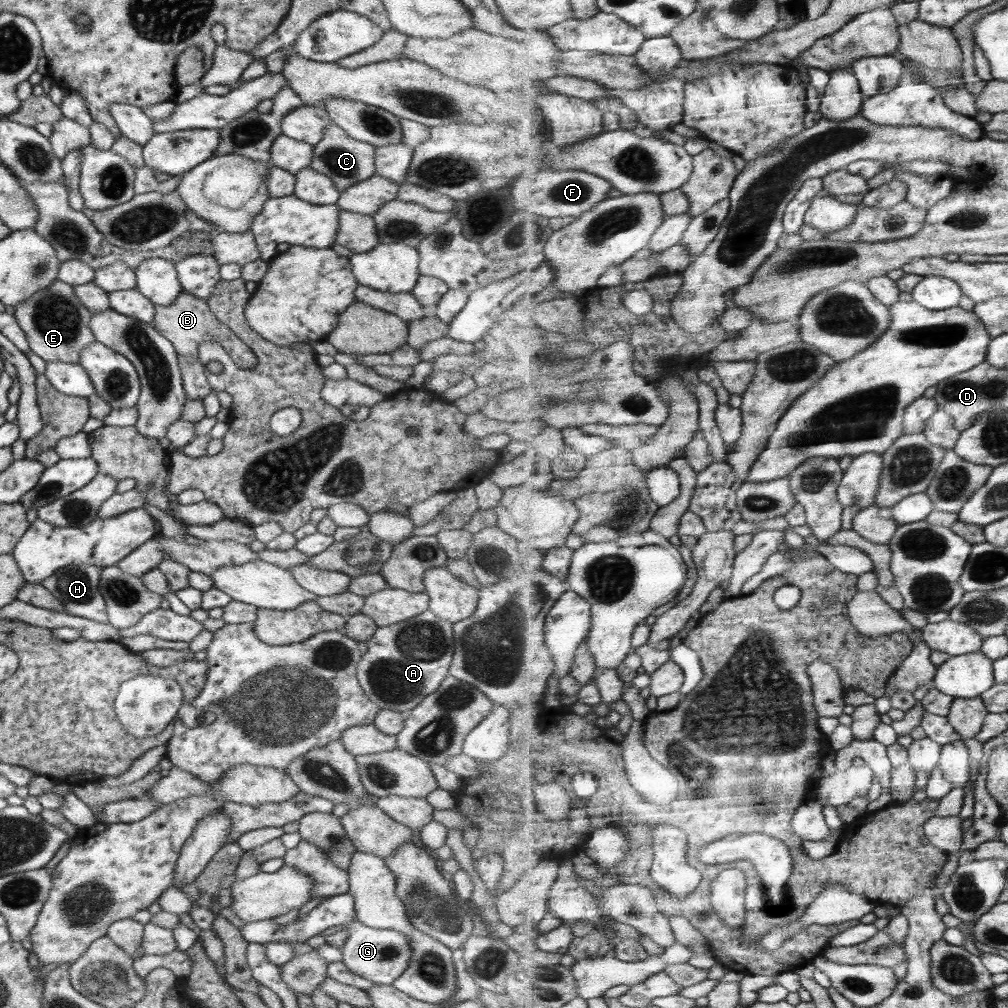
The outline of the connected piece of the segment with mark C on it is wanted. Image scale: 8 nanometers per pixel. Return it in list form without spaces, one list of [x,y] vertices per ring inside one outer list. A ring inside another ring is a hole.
[[[330,123],[324,127],[324,135],[313,146],[314,155],[310,161],[310,168],[330,177],[334,186],[342,193],[348,185],[362,182],[375,174],[375,163],[373,155],[376,147],[370,143],[362,142],[348,136],[345,130],[338,125]]]

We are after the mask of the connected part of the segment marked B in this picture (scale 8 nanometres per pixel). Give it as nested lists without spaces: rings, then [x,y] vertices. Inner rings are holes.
[[[182,290],[174,302],[168,306],[154,305],[154,312],[153,328],[170,341],[176,350],[187,399],[203,400],[212,393],[206,373],[204,373],[205,368],[199,360],[198,350],[202,342],[216,342],[239,368],[248,370],[257,364],[254,352],[236,334],[232,333],[232,330],[229,330],[224,323],[216,318],[204,299]]]

